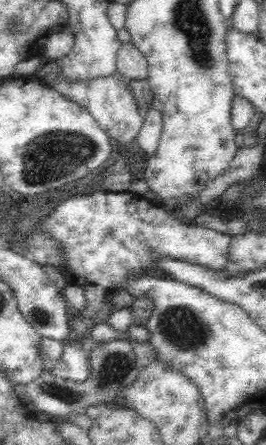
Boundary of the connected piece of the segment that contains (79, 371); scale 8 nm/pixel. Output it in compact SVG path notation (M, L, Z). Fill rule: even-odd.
M71 340L63 346L63 354L59 358L59 362L55 362L55 368L53 368L53 374L57 378L63 378L63 380L71 380L71 382L85 382L89 378L89 358L87 358L87 352L83 350L81 346L83 340Z

